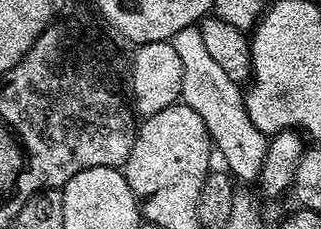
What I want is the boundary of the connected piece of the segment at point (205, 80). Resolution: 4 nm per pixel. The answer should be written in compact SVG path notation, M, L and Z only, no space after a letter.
M198 26L181 29L175 34L173 42L177 57L181 57L182 102L187 103L189 109L193 109L205 121L214 150L218 154L220 151L227 162L226 170L239 181L258 180L269 139L261 129L257 129L257 125L253 125L240 84L234 83L218 67L217 61L213 61L205 49Z

